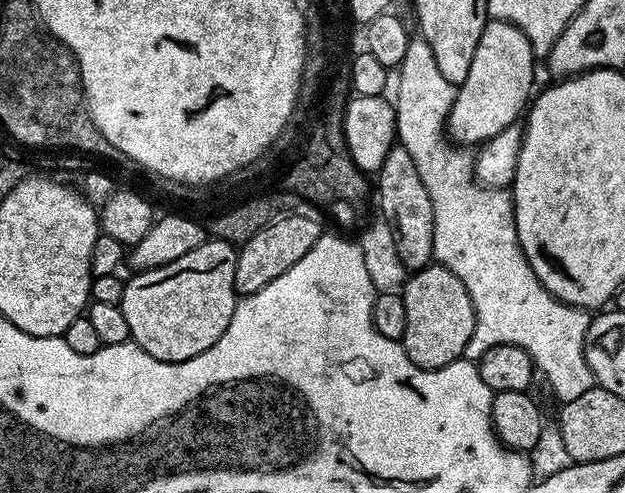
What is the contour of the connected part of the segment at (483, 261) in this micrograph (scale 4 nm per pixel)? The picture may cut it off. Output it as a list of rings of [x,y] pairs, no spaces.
[[[412,36],[410,46],[406,50],[406,58],[400,64],[398,75],[400,85],[394,95],[396,109],[396,133],[399,147],[409,151],[414,158],[414,166],[418,166],[418,174],[430,194],[430,202],[434,206],[434,250],[435,263],[449,268],[466,286],[470,294],[470,302],[474,306],[476,325],[474,334],[470,334],[470,342],[466,342],[464,356],[476,362],[480,355],[490,346],[513,344],[522,346],[526,354],[530,354],[537,373],[548,383],[548,388],[557,396],[557,401],[574,402],[586,390],[594,387],[592,371],[586,362],[584,343],[593,317],[589,309],[579,308],[573,304],[564,304],[552,296],[546,286],[534,274],[516,233],[516,215],[512,205],[511,191],[502,188],[486,188],[476,179],[474,156],[467,147],[457,146],[446,135],[448,111],[448,92],[444,88],[424,88],[424,36]]]

